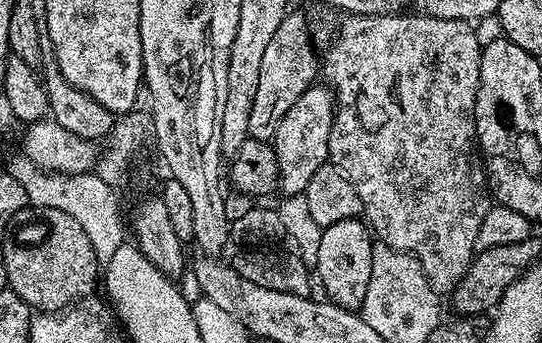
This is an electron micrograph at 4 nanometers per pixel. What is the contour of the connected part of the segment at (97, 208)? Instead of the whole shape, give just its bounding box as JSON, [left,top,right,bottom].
[34,172,126,264]

